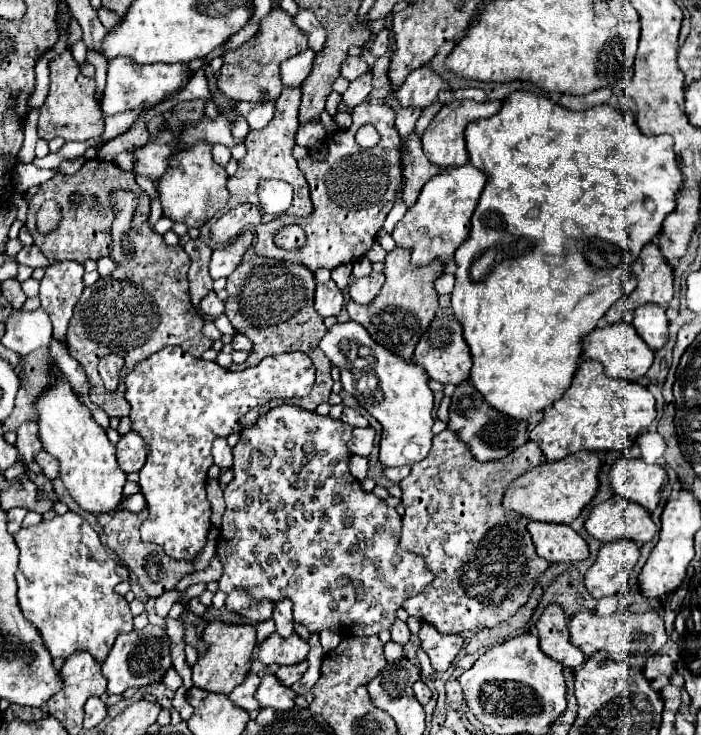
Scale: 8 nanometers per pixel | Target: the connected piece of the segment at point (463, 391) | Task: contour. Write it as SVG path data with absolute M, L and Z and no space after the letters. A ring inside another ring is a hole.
M460 383L452 395L452 403L450 403L450 421L448 421L448 429L454 431L470 449L470 453L478 459L478 461L494 461L494 459L502 459L508 453L512 453L516 447L520 447L522 443L526 443L526 421L516 421L496 409L492 409L482 395L470 385L470 383Z

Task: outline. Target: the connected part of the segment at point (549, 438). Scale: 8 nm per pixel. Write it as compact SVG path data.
M586 359L578 365L564 397L544 411L544 419L530 431L546 459L558 461L576 451L626 451L648 431L656 417L652 393L632 381L606 377L598 361Z

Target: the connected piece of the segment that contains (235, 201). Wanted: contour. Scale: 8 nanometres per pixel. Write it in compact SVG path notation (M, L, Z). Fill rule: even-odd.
M284 87L280 99L276 101L274 119L264 129L258 129L258 131L250 131L248 133L248 137L244 141L246 155L238 161L238 171L230 177L230 185L228 185L234 191L234 197L230 197L226 207L209 221L208 226L216 222L218 217L228 212L229 209L243 203L251 203L261 210L257 186L264 177L267 180L279 179L288 181L294 187L294 201L292 201L290 209L298 209L298 215L312 213L312 201L310 201L310 193L308 193L308 183L306 183L302 171L298 169L296 159L292 157L292 149L296 145L296 131L298 131L300 97L302 97L302 87Z

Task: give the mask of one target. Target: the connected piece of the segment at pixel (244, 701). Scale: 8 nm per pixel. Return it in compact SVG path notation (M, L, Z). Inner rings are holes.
M248 673L248 677L244 679L244 683L238 685L228 697L230 697L230 701L236 707L240 707L244 711L254 711L254 709L260 707L258 701L254 699L254 693L256 693L258 685L260 685L260 677L256 673Z

